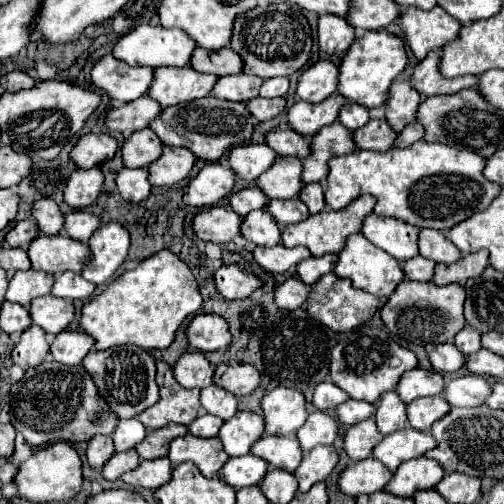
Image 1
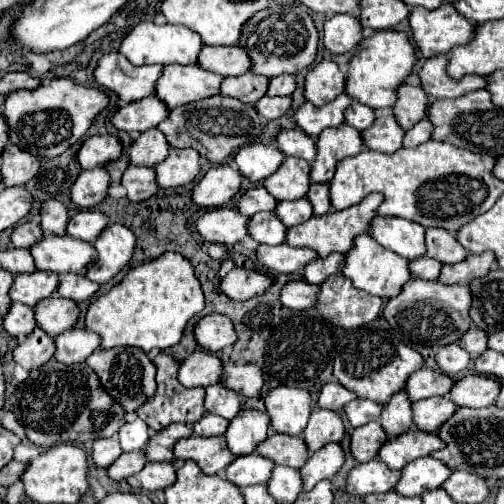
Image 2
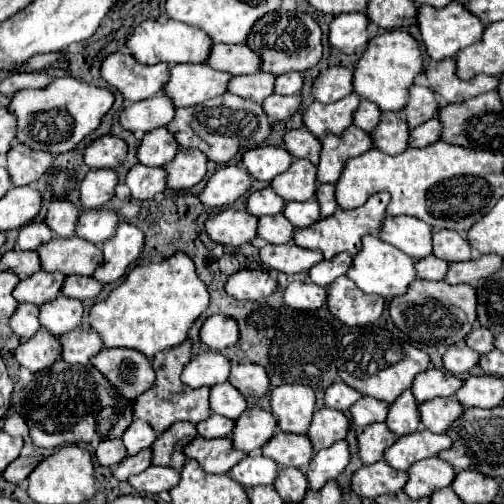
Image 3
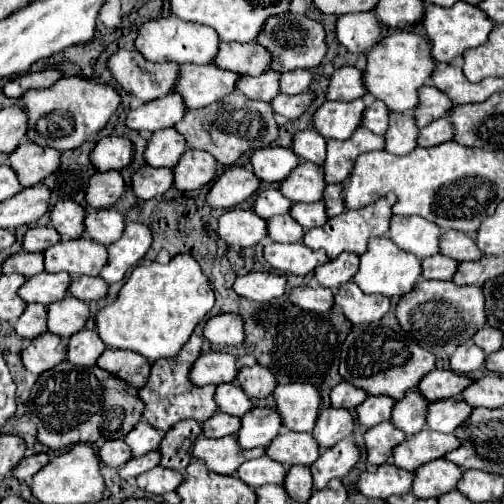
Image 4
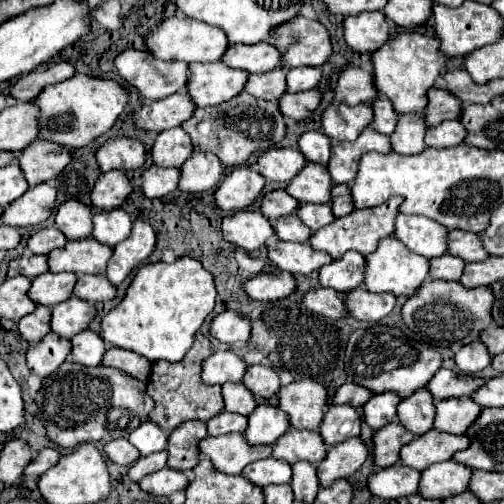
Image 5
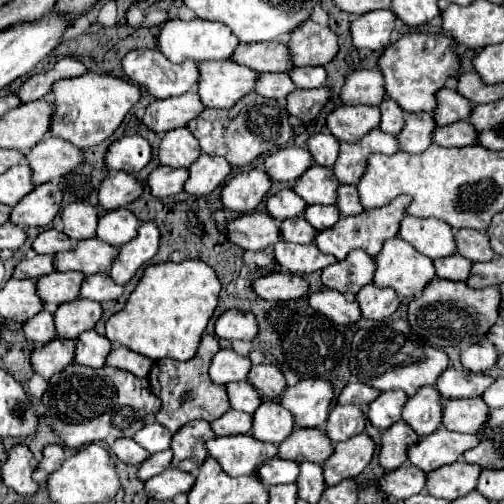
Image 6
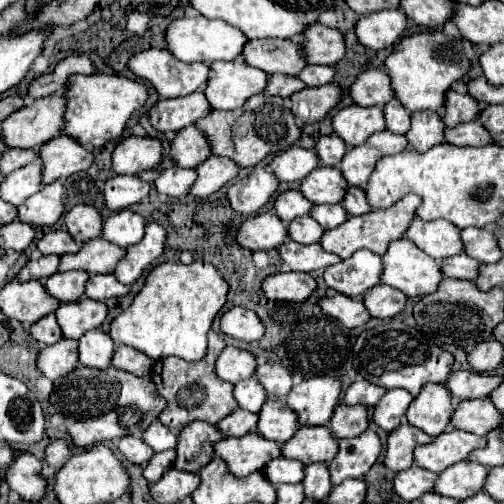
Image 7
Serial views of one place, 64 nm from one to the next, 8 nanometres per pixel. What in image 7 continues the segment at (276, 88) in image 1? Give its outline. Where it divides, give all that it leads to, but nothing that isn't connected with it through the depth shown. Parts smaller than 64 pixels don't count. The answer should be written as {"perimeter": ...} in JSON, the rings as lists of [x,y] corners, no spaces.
{"perimeter":[[[306,66],[298,78],[304,80],[306,86],[324,86],[324,84],[330,84],[334,80],[334,66]]]}

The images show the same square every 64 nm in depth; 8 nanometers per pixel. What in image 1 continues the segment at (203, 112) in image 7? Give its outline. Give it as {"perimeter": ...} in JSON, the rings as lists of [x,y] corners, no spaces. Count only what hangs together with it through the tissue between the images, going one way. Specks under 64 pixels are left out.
{"perimeter":[[[142,96],[140,100],[128,102],[120,108],[110,110],[108,118],[106,118],[106,126],[110,130],[118,130],[122,134],[132,134],[138,132],[140,128],[148,128],[148,124],[160,116],[162,108],[160,104],[156,104],[156,100]]]}

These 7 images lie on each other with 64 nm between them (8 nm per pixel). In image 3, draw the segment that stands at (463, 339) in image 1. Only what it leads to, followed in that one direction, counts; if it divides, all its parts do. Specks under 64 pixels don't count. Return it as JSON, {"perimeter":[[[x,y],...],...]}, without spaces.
{"perimeter":[[[476,328],[466,336],[466,344],[480,354],[488,354],[494,350],[494,334],[488,328]]]}

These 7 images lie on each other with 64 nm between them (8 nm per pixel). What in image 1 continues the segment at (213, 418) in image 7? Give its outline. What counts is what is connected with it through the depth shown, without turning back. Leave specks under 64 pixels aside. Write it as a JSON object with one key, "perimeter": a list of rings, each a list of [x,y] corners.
{"perimeter":[[[156,360],[156,382],[160,386],[160,400],[146,408],[138,418],[148,430],[158,430],[170,422],[192,424],[200,412],[200,390],[186,390],[174,378],[172,366],[164,360]]]}

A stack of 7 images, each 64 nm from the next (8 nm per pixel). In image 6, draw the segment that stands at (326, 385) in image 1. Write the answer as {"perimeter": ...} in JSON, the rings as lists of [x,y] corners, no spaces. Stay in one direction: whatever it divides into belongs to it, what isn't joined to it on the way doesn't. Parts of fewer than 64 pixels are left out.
{"perimeter":[[[348,382],[346,388],[342,390],[342,394],[338,396],[340,404],[358,404],[358,406],[366,406],[372,400],[376,400],[376,396],[380,396],[380,392],[376,388],[370,388],[366,384],[360,382]]]}

